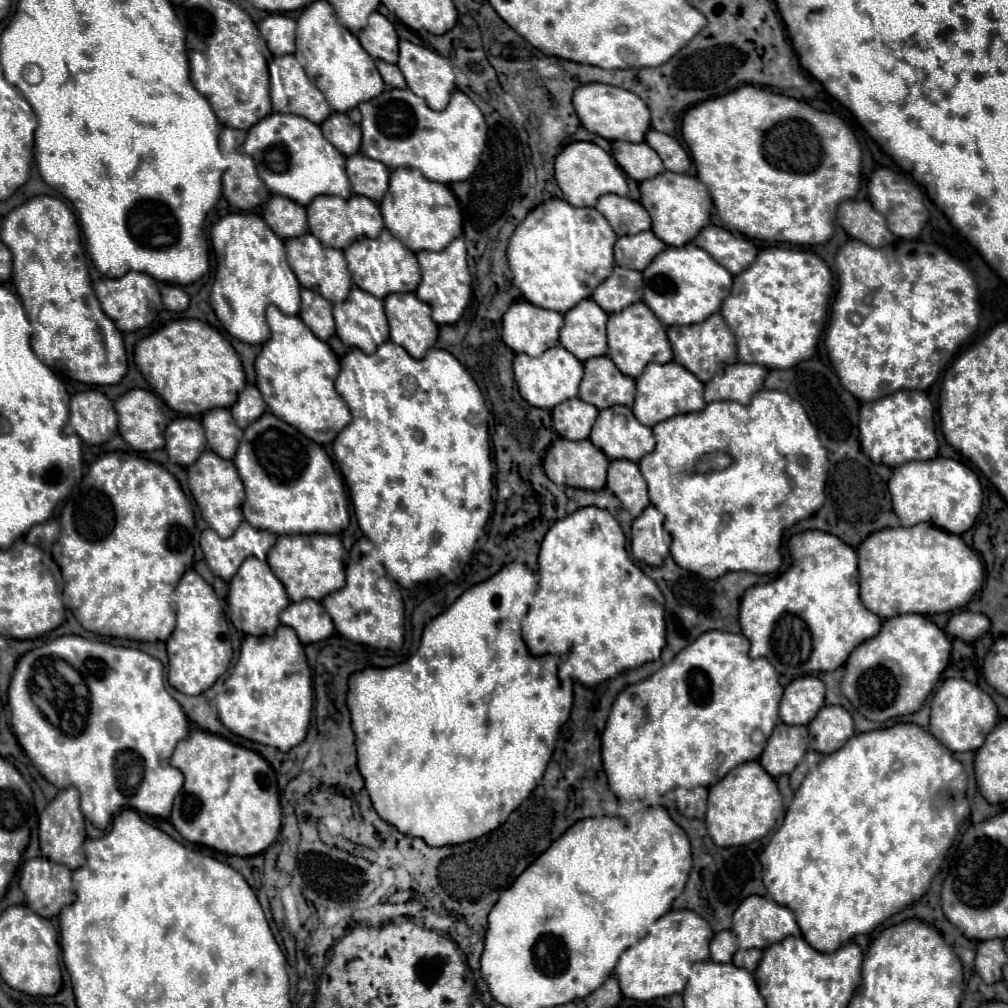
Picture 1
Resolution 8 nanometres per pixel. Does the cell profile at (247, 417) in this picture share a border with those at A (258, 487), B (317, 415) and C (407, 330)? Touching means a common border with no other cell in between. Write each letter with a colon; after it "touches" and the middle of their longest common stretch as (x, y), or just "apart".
A: touches (255, 421)
B: touches (262, 397)
C: apart

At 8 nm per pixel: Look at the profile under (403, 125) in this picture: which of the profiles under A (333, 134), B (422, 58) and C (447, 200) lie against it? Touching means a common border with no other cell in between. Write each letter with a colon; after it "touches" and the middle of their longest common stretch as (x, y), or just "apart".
A: touches (361, 136)
B: touches (427, 104)
C: touches (423, 175)

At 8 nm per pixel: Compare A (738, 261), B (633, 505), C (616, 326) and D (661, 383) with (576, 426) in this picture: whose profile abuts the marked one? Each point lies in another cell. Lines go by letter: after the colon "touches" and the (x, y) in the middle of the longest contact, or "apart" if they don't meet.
A: apart
B: apart
C: apart
D: apart

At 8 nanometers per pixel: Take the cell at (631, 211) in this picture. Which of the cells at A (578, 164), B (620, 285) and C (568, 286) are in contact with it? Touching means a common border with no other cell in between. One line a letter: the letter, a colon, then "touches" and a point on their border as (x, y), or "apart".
A: touches (609, 193)
B: apart
C: touches (607, 221)

